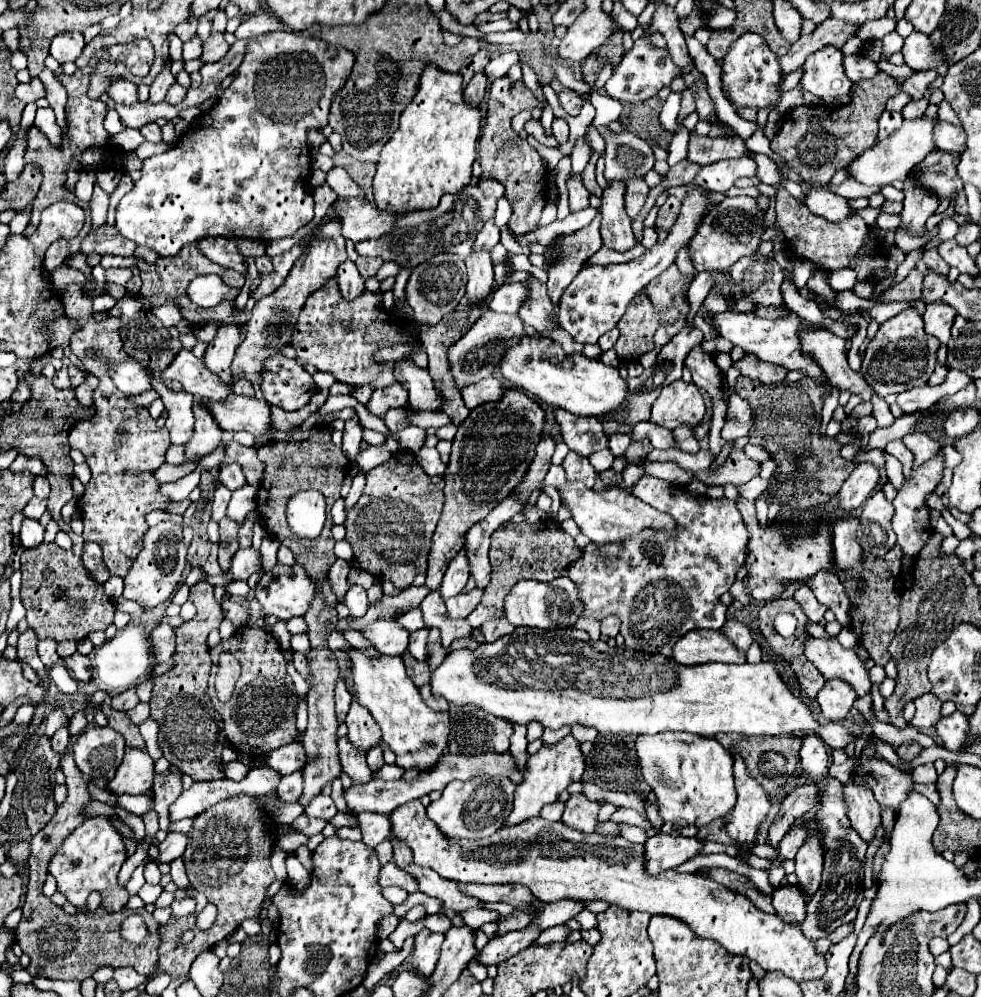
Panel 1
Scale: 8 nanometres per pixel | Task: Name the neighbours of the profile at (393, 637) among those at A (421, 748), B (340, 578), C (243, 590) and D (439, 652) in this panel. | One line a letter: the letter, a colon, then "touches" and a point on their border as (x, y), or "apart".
A: touches (390, 655)
B: apart
C: apart
D: apart

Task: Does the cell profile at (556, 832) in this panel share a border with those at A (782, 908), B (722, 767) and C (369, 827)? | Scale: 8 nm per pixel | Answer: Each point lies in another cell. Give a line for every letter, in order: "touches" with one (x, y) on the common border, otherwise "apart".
A: touches (785, 921)
B: apart
C: touches (390, 824)

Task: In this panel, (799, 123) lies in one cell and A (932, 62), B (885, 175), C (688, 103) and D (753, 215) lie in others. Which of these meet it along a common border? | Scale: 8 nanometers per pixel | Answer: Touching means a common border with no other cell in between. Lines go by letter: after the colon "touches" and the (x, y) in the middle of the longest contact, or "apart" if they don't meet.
A: touches (927, 69)
B: touches (858, 154)
C: apart
D: apart

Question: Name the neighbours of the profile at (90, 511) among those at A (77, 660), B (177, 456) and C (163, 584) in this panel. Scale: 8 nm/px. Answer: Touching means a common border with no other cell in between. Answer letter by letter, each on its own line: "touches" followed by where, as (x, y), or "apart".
A: apart
B: touches (165, 452)
C: touches (138, 552)

